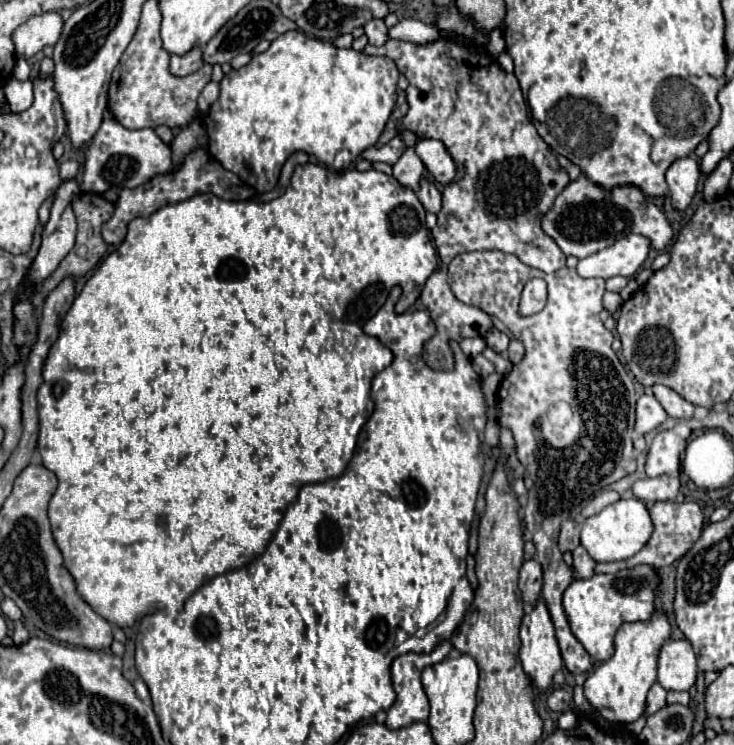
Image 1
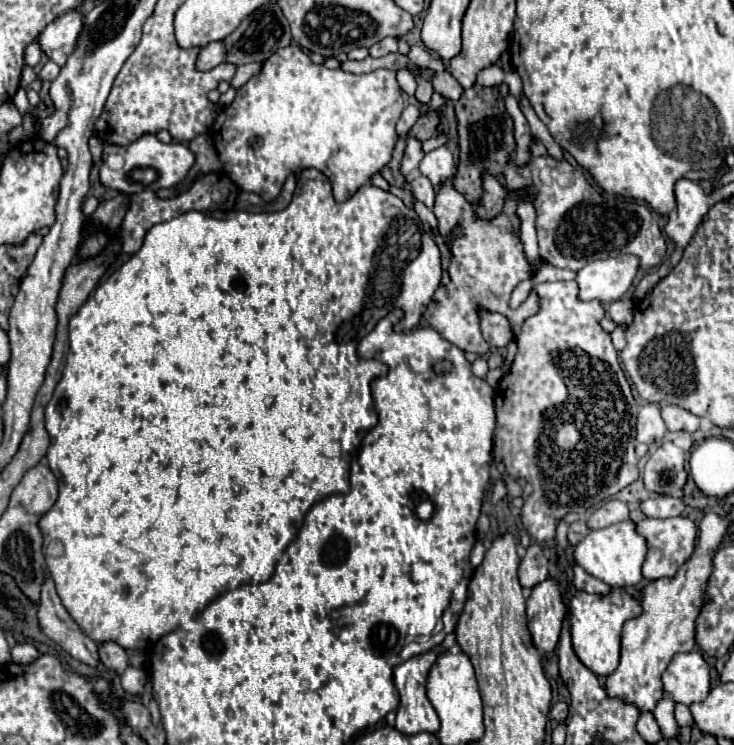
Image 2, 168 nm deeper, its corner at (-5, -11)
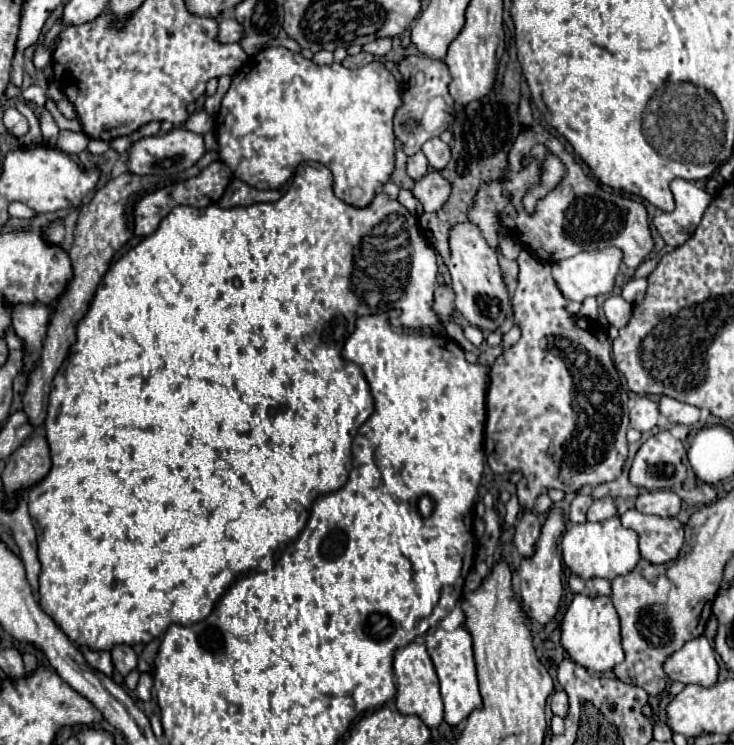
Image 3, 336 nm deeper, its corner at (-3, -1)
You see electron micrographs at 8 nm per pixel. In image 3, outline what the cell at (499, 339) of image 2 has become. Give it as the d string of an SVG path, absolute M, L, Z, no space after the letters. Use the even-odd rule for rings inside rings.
M466 221L450 231L450 275L452 275L452 289L456 293L456 309L462 313L470 325L482 331L496 331L506 321L510 311L510 299L506 293L506 283L502 271L498 267L498 259L494 249L484 241L478 229Z

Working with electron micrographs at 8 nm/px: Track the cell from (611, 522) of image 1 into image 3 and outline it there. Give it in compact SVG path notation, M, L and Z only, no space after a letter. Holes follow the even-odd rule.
M618 515L600 523L588 521L582 525L570 525L562 537L562 557L568 569L582 579L604 577L612 581L620 575L628 575L640 561L638 533L632 529L624 529L624 525L620 525Z

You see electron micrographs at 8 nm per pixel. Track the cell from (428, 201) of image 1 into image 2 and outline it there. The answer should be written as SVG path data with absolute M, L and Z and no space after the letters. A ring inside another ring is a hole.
M414 175L412 181L410 181L410 187L412 187L412 193L418 201L422 201L426 207L432 207L434 205L434 187L432 183L428 181L428 177L424 175Z

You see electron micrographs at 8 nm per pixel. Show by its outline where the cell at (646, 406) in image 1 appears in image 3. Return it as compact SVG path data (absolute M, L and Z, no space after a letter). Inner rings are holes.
M642 395L642 397L636 399L634 407L630 409L630 427L646 433L646 431L650 431L650 429L656 427L658 417L660 417L658 403L654 399Z

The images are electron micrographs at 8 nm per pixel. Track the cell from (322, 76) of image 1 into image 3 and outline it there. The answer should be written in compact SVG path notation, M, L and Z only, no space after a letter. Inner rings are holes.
M266 47L260 53L252 55L246 65L234 75L232 85L228 89L228 93L222 99L222 107L214 119L216 123L216 135L218 135L218 145L220 145L220 159L232 169L234 177L242 179L244 183L248 183L250 187L256 187L260 191L266 189L280 189L294 173L294 169L298 167L298 163L302 161L318 161L322 165L326 165L332 175L334 175L334 195L340 197L342 201L354 205L354 207L366 207L374 193L378 191L378 187L390 179L390 173L394 171L394 133L392 133L392 121L394 121L394 113L396 109L400 109L400 83L396 81L396 77L384 67L382 61L372 61L366 67L360 69L346 69L342 63L332 63L332 65L316 65L308 59L304 59L300 53L294 53L286 47Z

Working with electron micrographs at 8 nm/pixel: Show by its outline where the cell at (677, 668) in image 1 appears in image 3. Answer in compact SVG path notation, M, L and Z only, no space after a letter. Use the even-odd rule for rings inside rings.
M704 635L688 641L668 657L664 671L670 681L696 683L702 687L714 685L718 679L718 663L714 659L712 643Z

